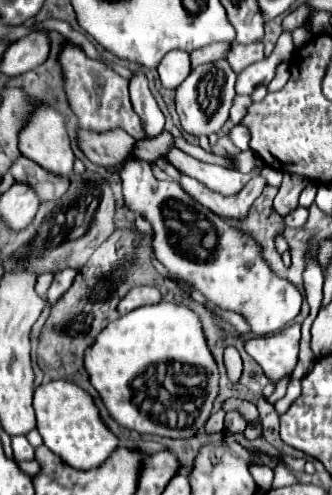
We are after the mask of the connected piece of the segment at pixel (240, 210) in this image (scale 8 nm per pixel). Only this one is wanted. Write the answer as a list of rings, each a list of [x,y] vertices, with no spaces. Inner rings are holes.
[[[182,176],[180,186],[194,198],[198,200],[202,206],[210,208],[214,214],[228,218],[228,220],[244,220],[248,216],[250,206],[254,204],[254,200],[262,194],[266,182],[262,176],[252,178],[238,194],[234,196],[222,196],[218,192],[208,190],[204,184],[200,184],[198,180],[192,180],[188,176]]]

